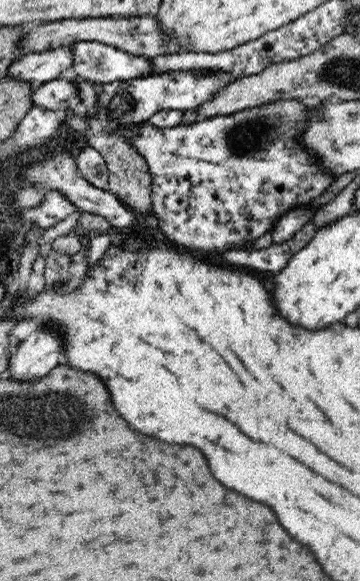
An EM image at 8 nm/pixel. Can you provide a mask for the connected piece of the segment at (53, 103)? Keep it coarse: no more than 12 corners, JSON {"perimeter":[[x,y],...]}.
{"perimeter":[[71,77],[34,88],[33,106],[56,113],[80,103]]}

